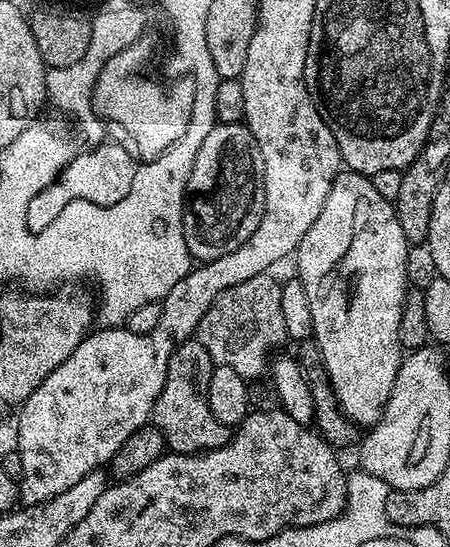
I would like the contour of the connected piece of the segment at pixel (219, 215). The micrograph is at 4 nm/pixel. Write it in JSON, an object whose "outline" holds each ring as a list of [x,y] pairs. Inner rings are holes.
{"outline":[[[217,122],[194,158],[184,202],[184,233],[193,261],[230,254],[254,234],[264,213],[264,159],[248,125]]]}

